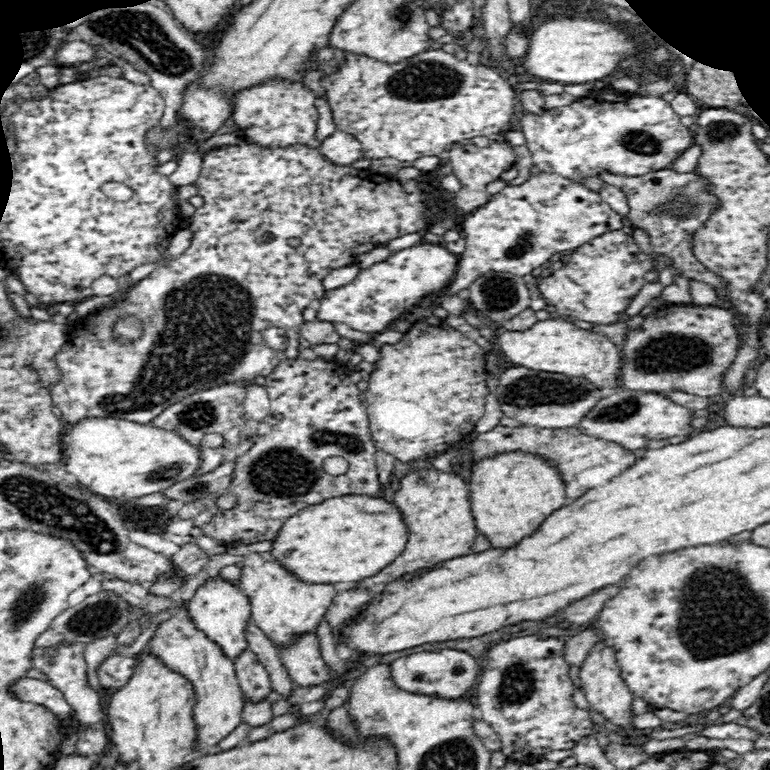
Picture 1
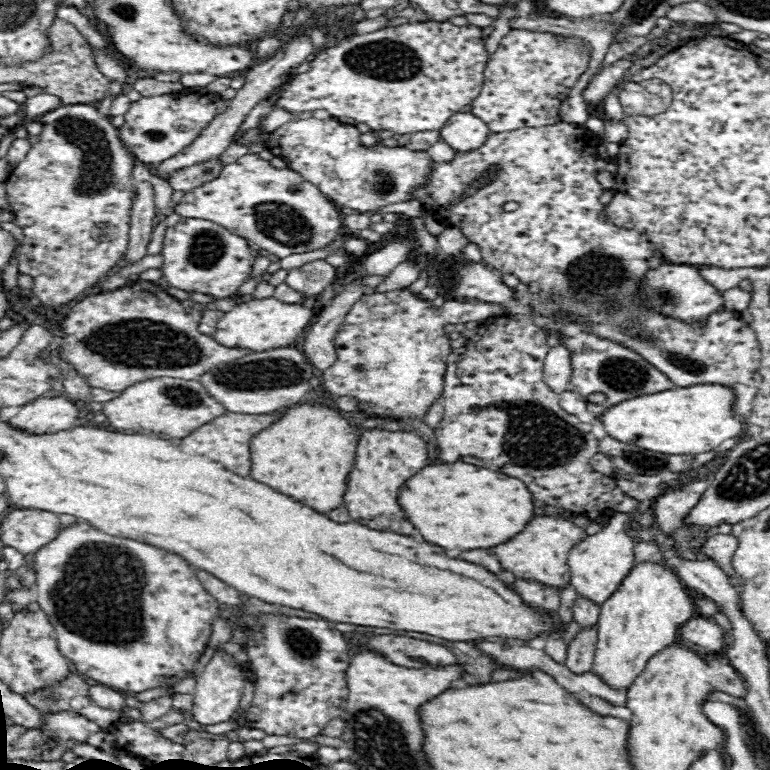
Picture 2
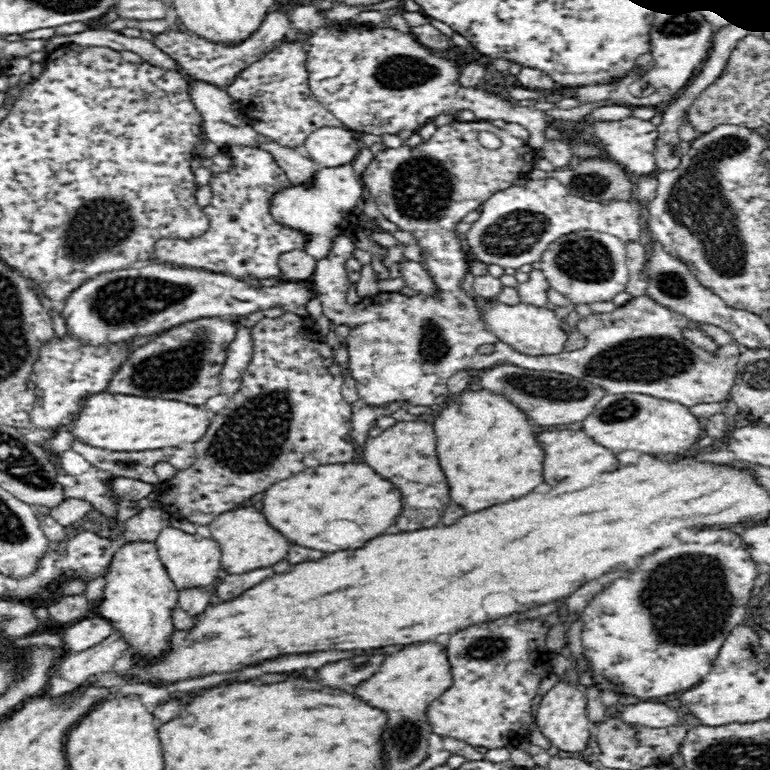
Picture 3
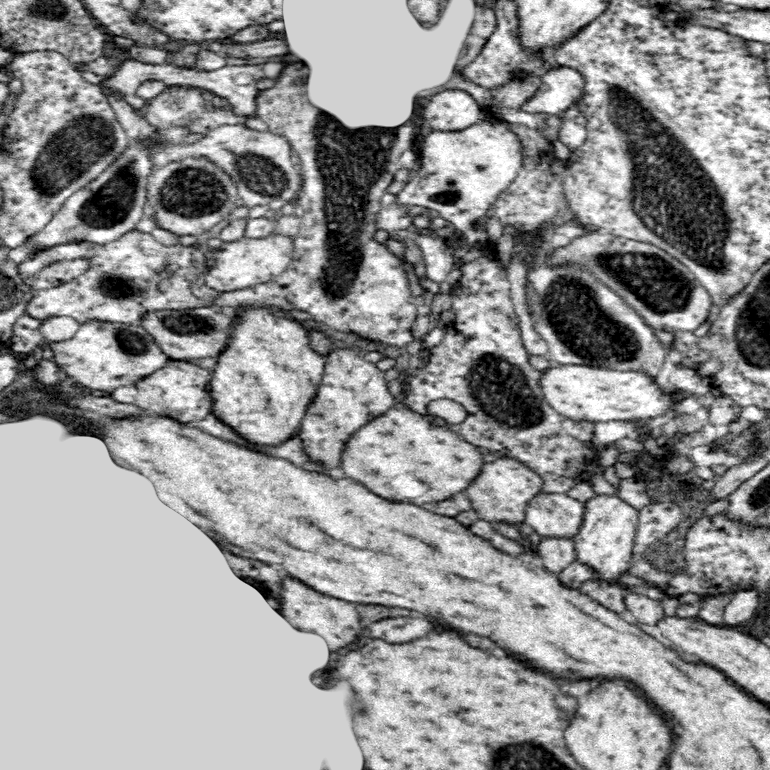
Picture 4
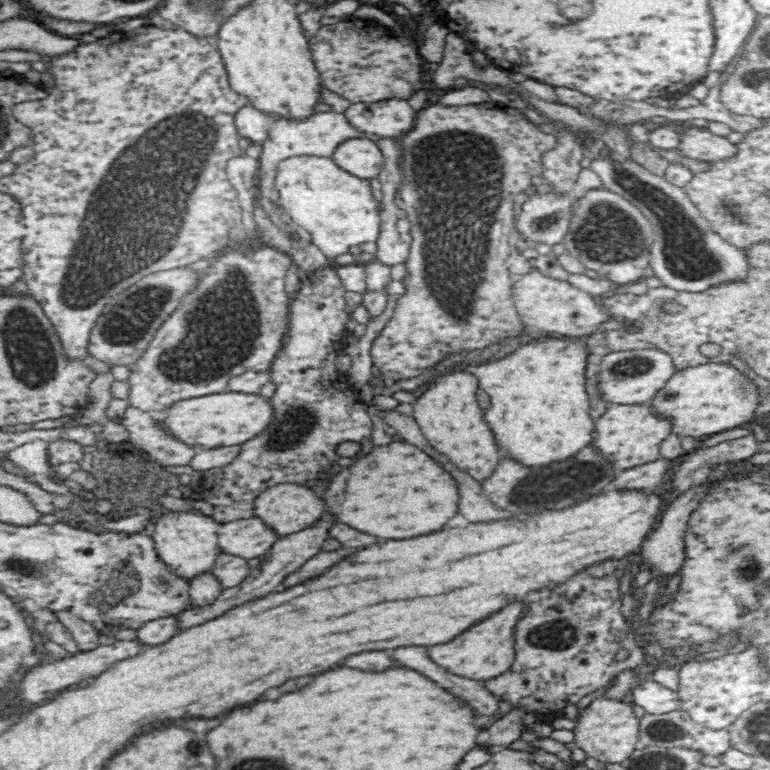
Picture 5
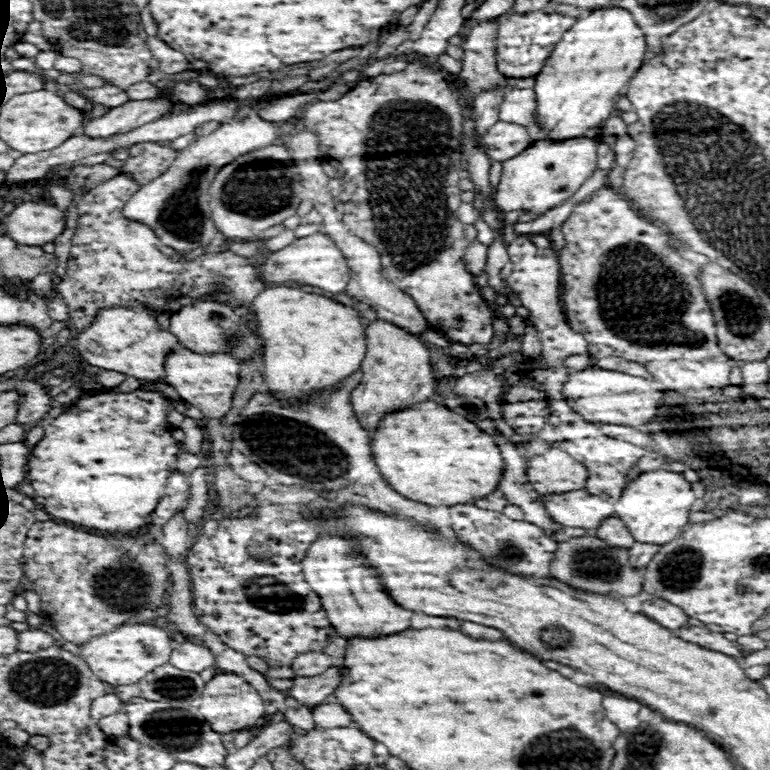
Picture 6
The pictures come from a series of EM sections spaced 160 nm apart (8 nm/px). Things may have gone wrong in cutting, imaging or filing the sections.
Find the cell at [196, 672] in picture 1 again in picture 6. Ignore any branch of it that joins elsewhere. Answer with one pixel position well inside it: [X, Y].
[654, 508]

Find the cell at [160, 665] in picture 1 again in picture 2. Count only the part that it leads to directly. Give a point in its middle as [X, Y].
[666, 730]

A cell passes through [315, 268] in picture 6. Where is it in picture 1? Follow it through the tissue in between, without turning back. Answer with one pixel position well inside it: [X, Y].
[554, 345]

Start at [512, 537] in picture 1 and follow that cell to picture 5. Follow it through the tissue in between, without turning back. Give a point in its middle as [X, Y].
[541, 413]

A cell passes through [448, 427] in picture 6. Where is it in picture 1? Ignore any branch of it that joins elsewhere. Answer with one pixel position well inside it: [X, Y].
[348, 539]

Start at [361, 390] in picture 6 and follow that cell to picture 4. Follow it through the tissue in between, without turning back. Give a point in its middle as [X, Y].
[352, 390]

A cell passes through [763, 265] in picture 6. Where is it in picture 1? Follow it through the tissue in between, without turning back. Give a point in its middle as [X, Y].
[52, 226]

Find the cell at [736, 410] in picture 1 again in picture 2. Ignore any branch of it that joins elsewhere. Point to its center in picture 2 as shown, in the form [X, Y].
[52, 415]

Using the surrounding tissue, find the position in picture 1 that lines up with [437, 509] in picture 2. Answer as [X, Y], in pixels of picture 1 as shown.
[388, 532]

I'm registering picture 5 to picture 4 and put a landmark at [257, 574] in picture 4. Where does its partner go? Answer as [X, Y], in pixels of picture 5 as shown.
[526, 622]

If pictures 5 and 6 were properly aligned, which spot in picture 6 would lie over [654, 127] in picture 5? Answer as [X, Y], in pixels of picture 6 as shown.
[216, 89]

